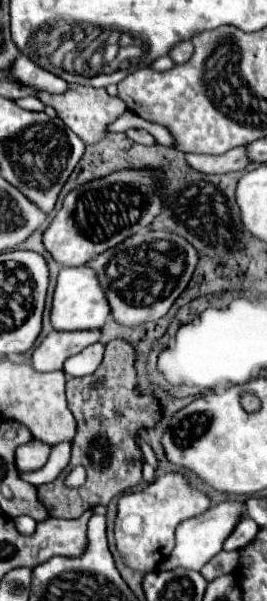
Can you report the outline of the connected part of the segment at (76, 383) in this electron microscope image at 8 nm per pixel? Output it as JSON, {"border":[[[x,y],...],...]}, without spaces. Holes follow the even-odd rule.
{"border":[[[116,338],[116,340],[110,340],[106,344],[104,360],[94,374],[84,376],[84,378],[70,378],[66,382],[68,408],[72,410],[72,414],[76,418],[76,436],[72,440],[72,460],[68,464],[68,468],[54,482],[38,486],[38,500],[48,508],[50,516],[54,516],[54,518],[78,518],[84,514],[84,510],[88,510],[92,506],[98,506],[98,504],[106,506],[116,494],[122,494],[122,492],[134,488],[142,480],[144,456],[142,456],[140,446],[136,444],[136,438],[138,438],[140,430],[148,430],[148,428],[156,426],[156,422],[162,418],[162,406],[160,406],[158,398],[142,396],[136,390],[138,376],[134,370],[134,362],[136,362],[136,348],[132,344],[128,344],[126,340]],[[74,466],[86,468],[86,484],[82,484],[80,488],[68,488],[64,484],[68,472]]]}

